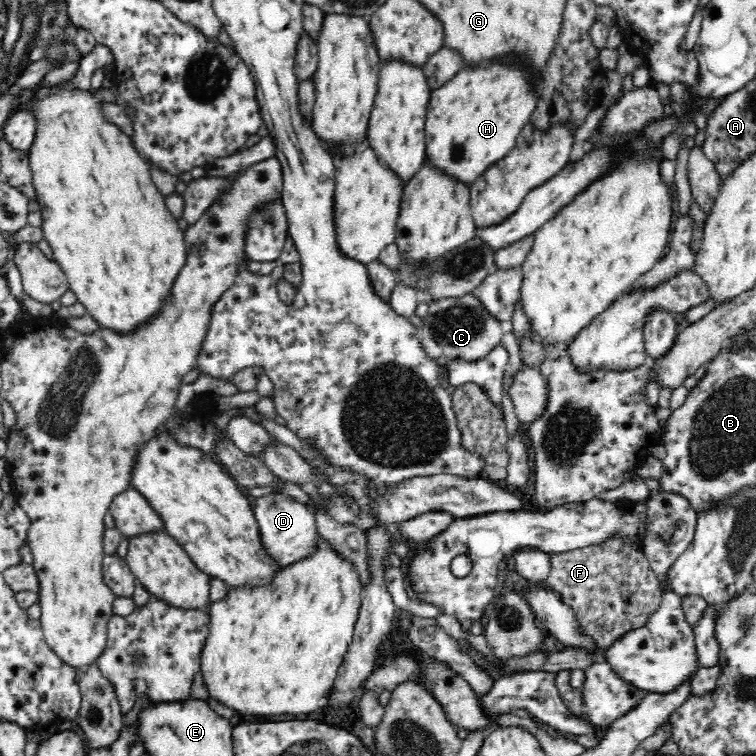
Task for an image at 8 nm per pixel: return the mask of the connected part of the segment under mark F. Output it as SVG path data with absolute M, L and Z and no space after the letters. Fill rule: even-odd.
M612 533L605 541L566 552L547 553L550 570L545 586L554 590L563 603L576 611L588 635L604 650L619 636L646 626L660 608L659 578L649 565L643 543Z

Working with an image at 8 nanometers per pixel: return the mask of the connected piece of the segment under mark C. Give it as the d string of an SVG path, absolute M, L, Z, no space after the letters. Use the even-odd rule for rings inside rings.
M472 293L458 298L433 301L429 306L428 315L423 318L420 331L420 339L428 355L443 363L447 363L447 360L463 362L480 360L503 336L501 323L490 317L482 303Z

